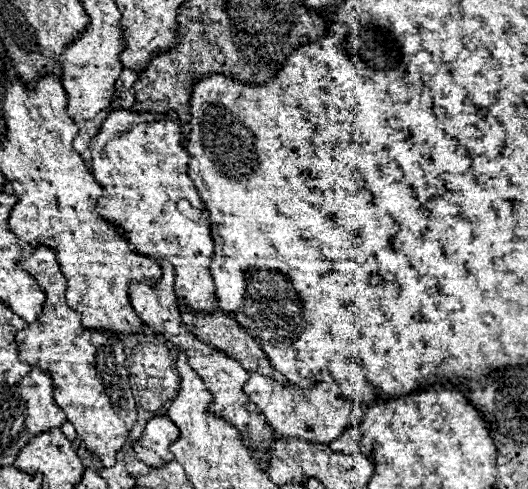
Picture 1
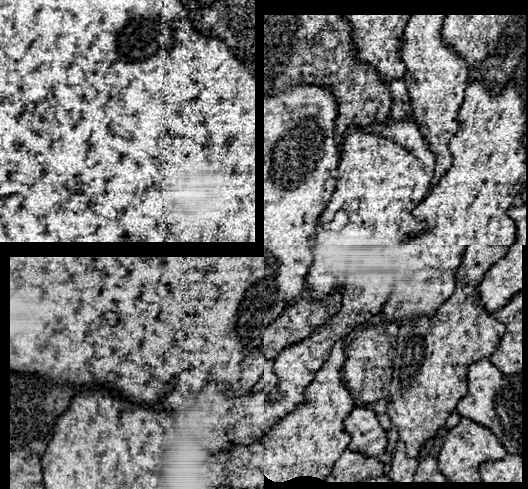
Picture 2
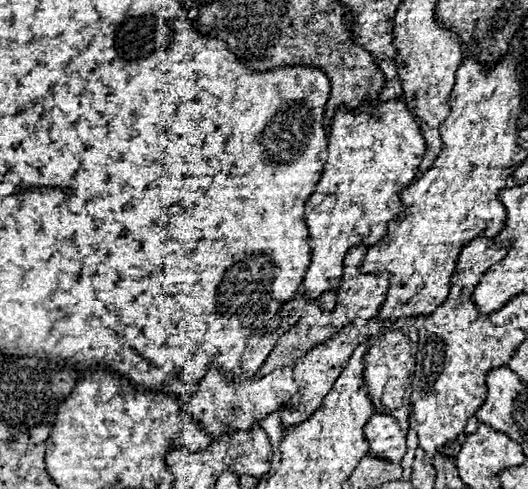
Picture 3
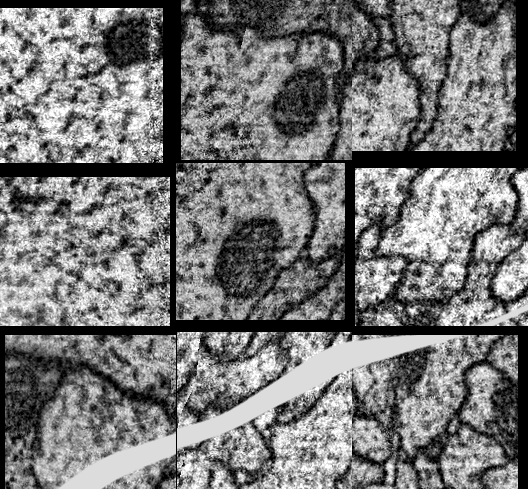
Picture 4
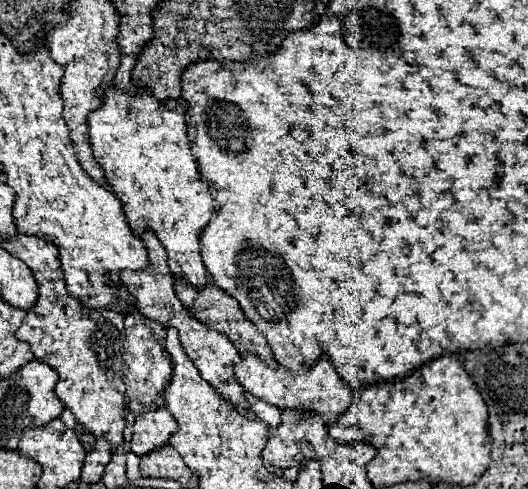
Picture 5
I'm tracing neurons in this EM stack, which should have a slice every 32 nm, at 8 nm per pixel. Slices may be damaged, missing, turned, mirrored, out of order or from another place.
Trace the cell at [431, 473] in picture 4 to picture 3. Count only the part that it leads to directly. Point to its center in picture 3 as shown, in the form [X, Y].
[447, 481]

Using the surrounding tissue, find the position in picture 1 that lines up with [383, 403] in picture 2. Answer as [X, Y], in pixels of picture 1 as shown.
[137, 410]

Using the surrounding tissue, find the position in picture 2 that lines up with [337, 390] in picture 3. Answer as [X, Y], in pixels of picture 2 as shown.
[318, 382]

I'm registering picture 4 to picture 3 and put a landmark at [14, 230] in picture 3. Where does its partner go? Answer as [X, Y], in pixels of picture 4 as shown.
[11, 240]

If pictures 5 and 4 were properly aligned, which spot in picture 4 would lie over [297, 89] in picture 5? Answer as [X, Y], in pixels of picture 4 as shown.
[227, 85]

